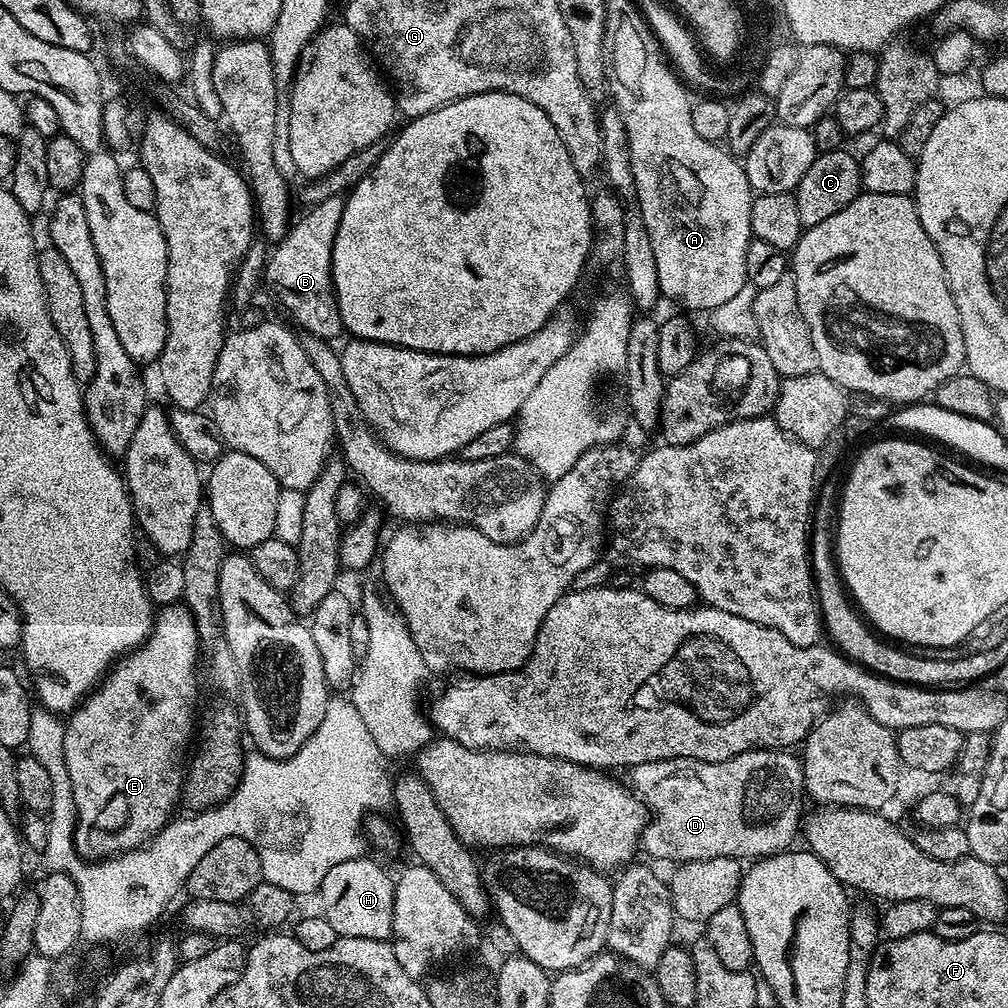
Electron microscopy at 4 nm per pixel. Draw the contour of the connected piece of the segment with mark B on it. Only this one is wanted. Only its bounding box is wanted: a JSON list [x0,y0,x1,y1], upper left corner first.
[263,196,344,342]

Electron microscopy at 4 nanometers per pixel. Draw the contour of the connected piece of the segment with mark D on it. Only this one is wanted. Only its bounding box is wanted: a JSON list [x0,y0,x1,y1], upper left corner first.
[626,748,806,862]

